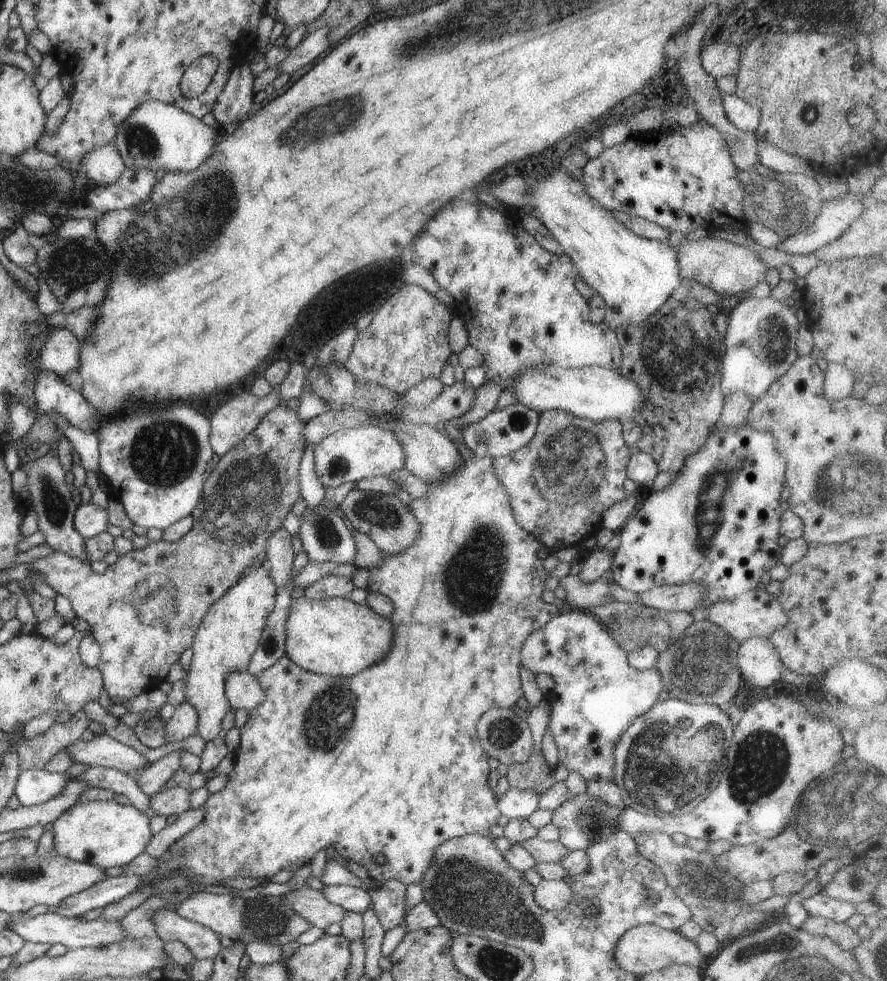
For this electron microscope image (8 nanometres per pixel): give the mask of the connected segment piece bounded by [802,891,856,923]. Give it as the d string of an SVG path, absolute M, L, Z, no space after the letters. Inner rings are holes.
M822 891L802 902L804 910L809 915L844 923L852 914L856 913L856 905L850 901L839 901L829 896L824 896Z

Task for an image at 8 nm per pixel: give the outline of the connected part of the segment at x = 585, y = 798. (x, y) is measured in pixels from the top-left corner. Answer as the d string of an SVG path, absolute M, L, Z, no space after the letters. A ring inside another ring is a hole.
M587 792L576 794L566 800L564 804L560 804L558 808L553 810L552 824L560 830L559 841L570 851L586 850L588 846L592 846L598 840L608 838L610 834L616 834L616 820L618 814L622 810L616 806L612 806L602 799L591 798Z

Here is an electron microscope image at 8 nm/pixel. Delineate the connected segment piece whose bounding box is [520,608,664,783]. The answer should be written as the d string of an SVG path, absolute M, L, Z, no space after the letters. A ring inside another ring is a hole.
M571 608L566 614L557 614L548 624L534 630L526 638L521 652L520 669L552 676L555 686L548 700L551 704L548 728L552 732L559 760L569 772L578 772L584 780L614 783L612 750L624 730L641 714L657 703L664 684L658 670L638 670L630 666L628 652L618 646L611 633L589 612Z

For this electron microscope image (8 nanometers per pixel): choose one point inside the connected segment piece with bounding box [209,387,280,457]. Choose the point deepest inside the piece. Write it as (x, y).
(230, 423)

